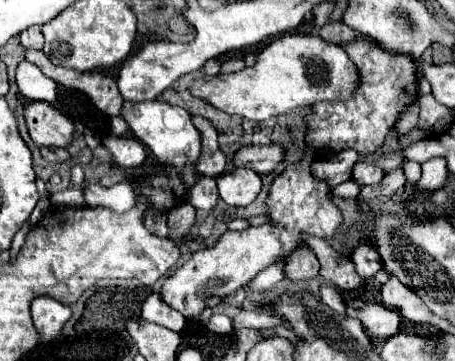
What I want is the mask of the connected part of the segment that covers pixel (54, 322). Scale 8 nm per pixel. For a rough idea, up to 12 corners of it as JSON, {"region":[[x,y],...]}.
{"region":[[49,296],[31,302],[37,332],[49,342],[71,318],[71,308]]}

